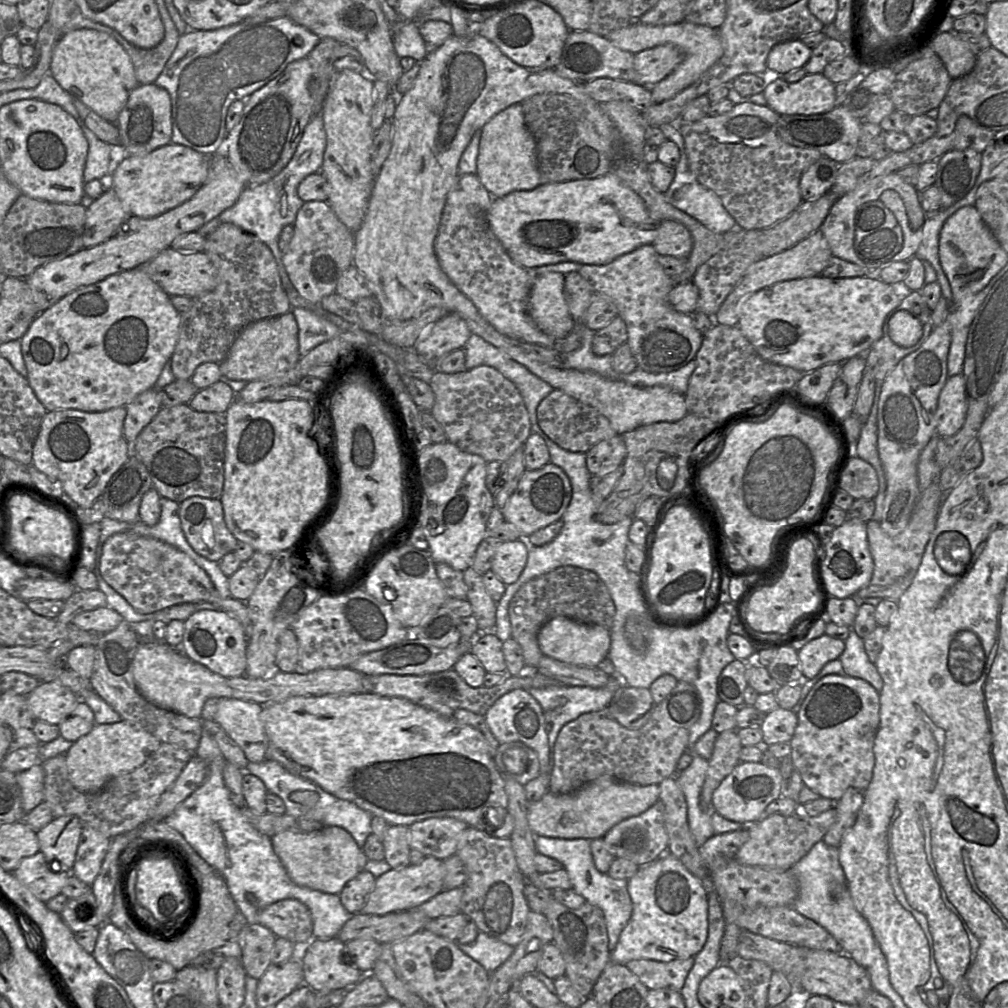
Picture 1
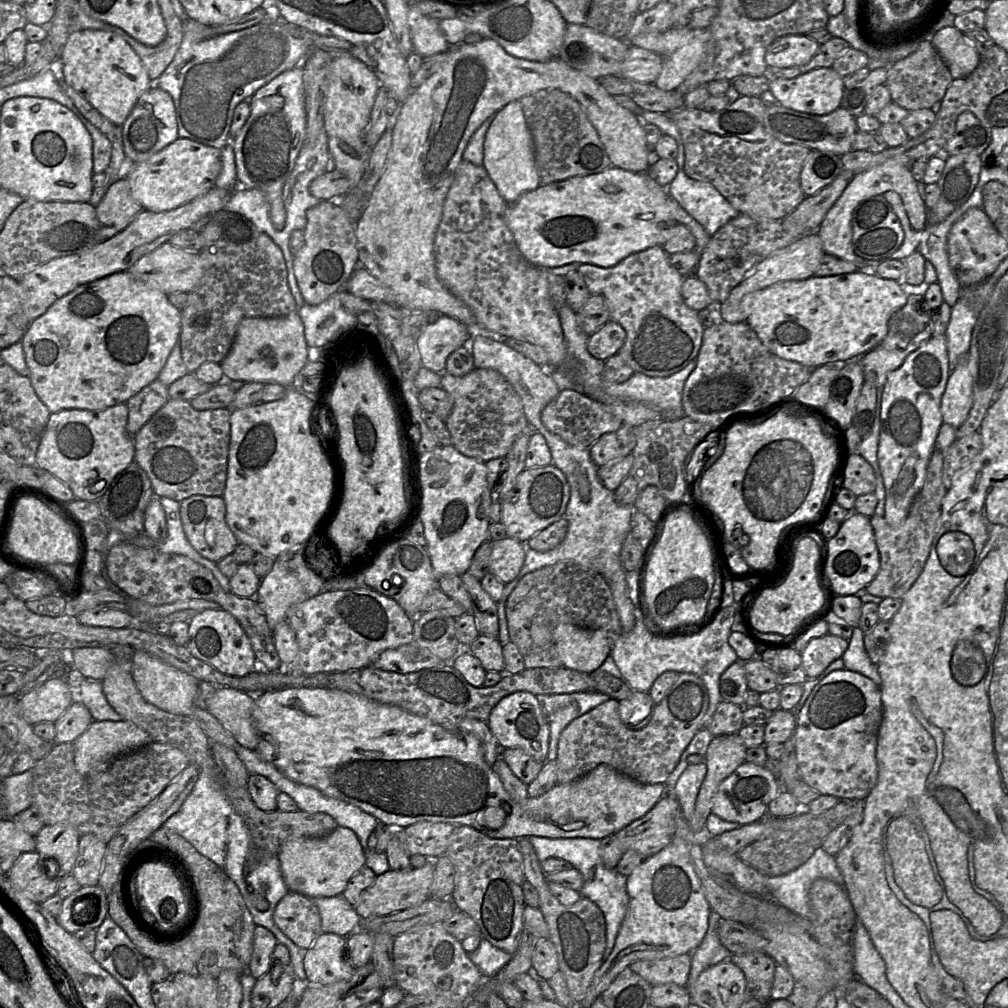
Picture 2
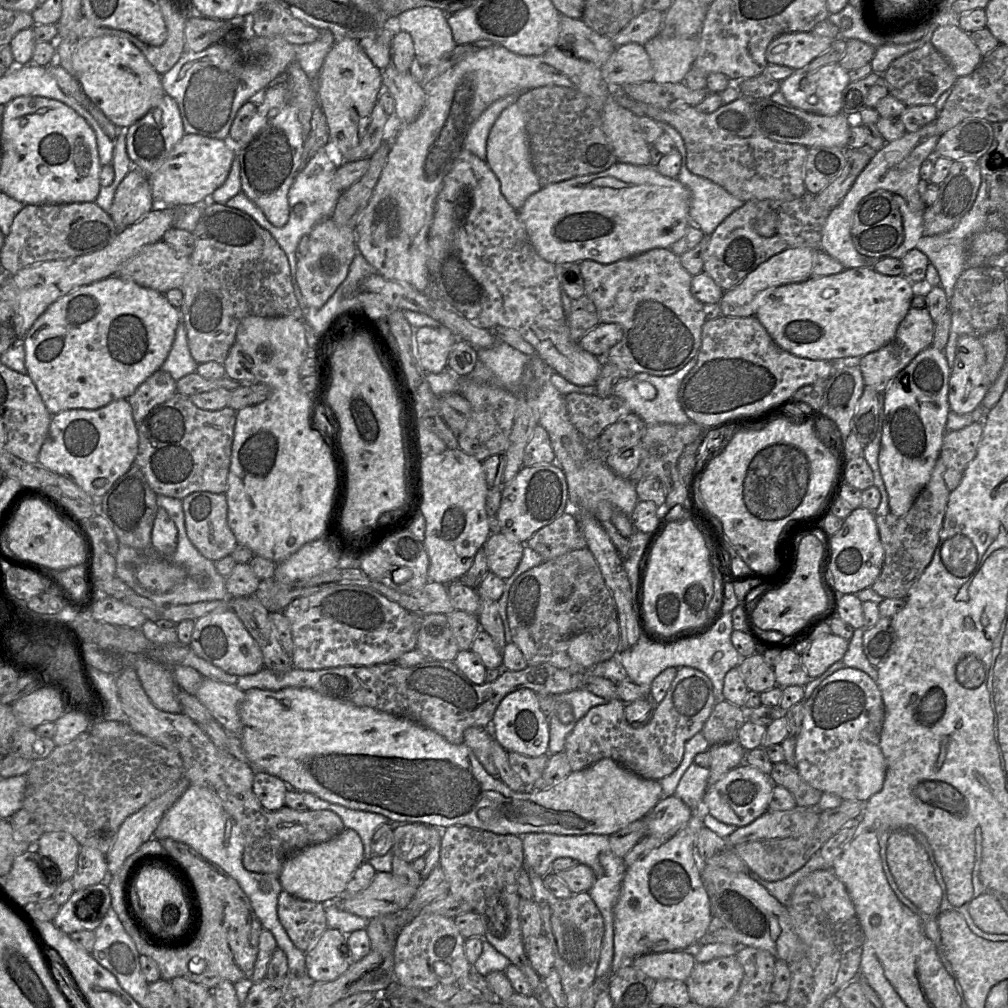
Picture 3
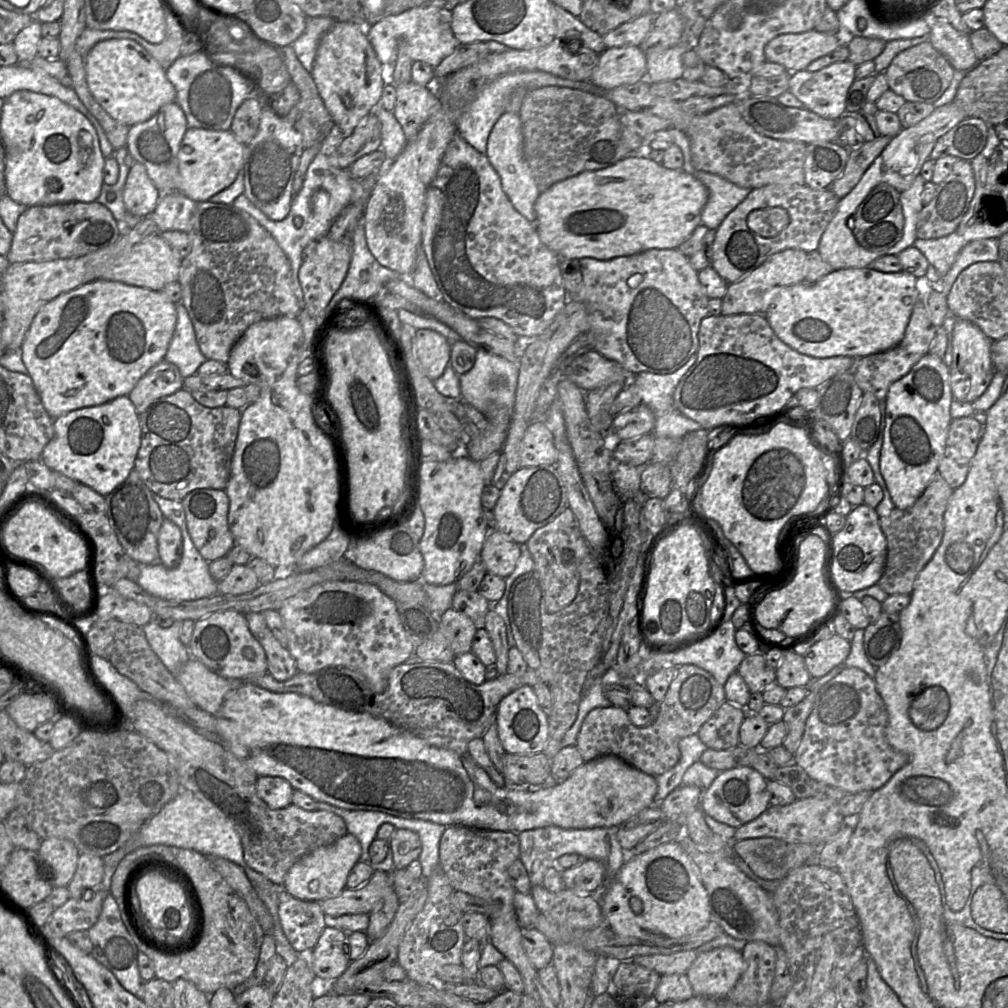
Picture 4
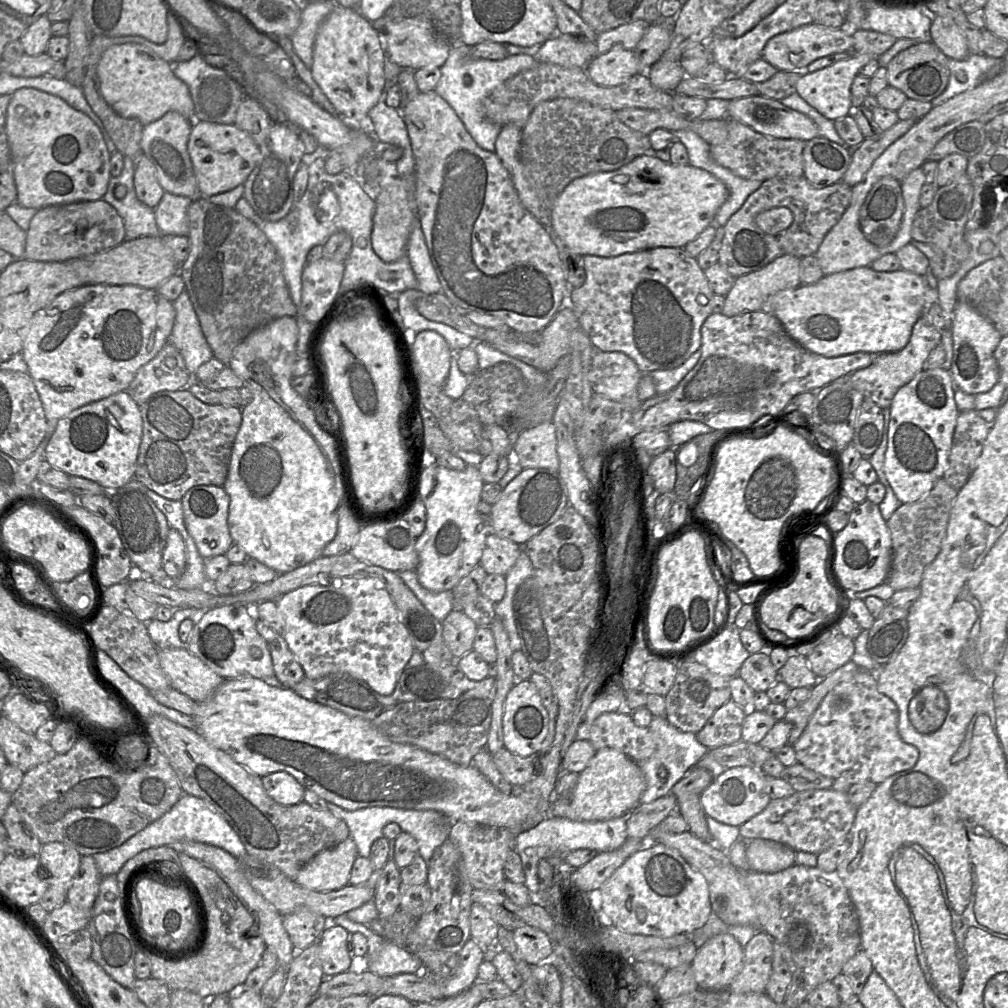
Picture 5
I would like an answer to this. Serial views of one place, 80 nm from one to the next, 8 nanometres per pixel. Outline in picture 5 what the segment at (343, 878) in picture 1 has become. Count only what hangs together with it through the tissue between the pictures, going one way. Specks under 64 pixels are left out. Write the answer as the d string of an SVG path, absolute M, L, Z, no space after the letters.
M349 837L337 846L317 854L301 868L295 881L304 888L318 892L340 889L349 883L357 856L356 844Z

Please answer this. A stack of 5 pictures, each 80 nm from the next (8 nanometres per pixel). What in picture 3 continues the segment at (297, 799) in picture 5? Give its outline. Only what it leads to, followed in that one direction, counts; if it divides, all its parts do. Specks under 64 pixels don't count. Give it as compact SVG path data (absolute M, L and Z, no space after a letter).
M256 771L253 778L253 793L267 811L277 811L285 806L285 795L289 786L276 776Z

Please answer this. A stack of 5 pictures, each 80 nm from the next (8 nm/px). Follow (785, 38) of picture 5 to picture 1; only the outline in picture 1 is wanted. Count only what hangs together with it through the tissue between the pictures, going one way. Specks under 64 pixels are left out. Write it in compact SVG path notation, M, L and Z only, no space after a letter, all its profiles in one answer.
M798 38L780 42L768 53L767 72L770 75L783 75L791 70L804 67L811 53L812 49Z

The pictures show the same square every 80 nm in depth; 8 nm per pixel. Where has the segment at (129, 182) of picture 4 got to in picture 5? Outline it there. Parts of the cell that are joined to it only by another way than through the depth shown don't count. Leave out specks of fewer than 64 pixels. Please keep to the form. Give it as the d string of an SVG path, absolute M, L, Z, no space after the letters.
M144 154L136 159L133 184L137 198L153 209L165 192L156 178L153 163Z

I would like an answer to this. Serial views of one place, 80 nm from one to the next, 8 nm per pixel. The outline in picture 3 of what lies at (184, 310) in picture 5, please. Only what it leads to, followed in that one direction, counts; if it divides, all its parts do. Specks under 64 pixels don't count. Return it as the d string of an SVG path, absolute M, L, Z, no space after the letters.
M182 322L176 329L175 339L169 355L163 363L163 371L169 373L177 381L196 371L198 364L192 358L187 341L187 333Z

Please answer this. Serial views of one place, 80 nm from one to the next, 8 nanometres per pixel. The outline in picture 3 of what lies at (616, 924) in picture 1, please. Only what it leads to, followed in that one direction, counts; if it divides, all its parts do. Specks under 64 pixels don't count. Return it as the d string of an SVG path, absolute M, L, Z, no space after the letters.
M527 833L519 835L523 845L524 868L544 877L551 871L553 861L558 858L570 857L589 866L595 876L593 886L588 894L599 909L604 924L604 936L600 952L599 964L596 970L596 979L607 982L610 978L611 965L614 952L614 927L613 908L618 900L621 884L626 872L623 858L619 858L612 852L608 835L584 834L584 835L557 835L550 833Z

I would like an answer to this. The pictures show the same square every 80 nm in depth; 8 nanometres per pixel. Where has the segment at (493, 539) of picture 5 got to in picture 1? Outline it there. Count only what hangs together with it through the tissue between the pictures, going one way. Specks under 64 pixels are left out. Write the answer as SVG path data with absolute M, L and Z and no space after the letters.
M521 540L501 542L496 548L491 570L505 584L516 582L528 557L528 550Z

